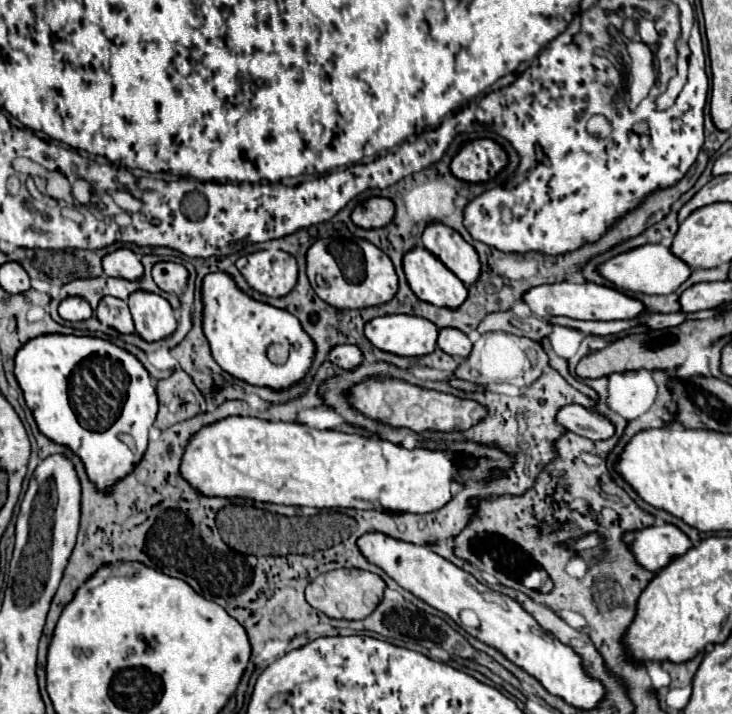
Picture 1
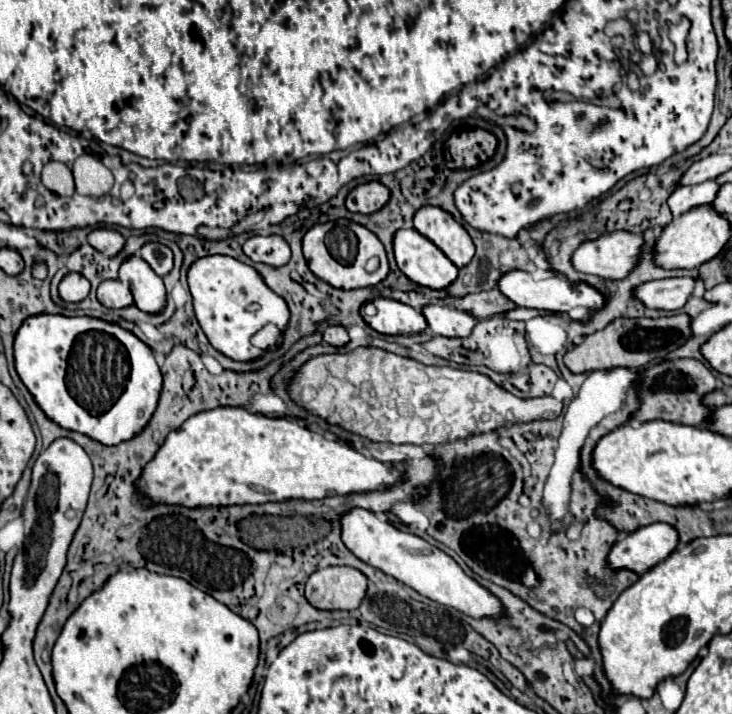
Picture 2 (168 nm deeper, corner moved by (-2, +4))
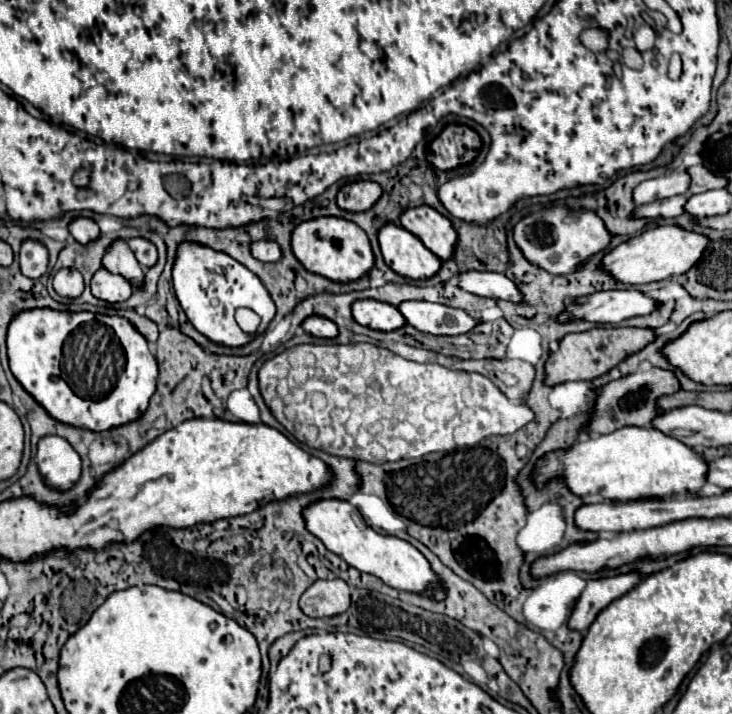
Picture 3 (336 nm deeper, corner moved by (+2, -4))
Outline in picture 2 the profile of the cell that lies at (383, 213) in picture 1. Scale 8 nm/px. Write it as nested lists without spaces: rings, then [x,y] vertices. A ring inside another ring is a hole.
[[[367,182],[349,192],[345,204],[347,210],[359,214],[373,214],[381,210],[391,198],[391,192],[381,182]]]

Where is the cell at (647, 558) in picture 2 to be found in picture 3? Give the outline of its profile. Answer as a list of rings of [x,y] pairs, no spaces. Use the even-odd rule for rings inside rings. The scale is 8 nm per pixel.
[[[637,572],[619,574],[615,578],[589,580],[585,590],[581,592],[579,600],[575,602],[575,608],[573,608],[573,614],[567,622],[567,626],[571,630],[583,632],[585,628],[591,626],[591,622],[597,618],[597,614],[603,608],[607,608],[613,600],[627,594],[637,584],[637,580],[639,580]]]

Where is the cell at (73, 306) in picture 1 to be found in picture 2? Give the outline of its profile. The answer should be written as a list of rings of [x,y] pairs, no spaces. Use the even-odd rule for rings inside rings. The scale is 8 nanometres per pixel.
[[[67,274],[59,284],[59,296],[63,302],[81,302],[89,296],[89,280],[81,274]]]

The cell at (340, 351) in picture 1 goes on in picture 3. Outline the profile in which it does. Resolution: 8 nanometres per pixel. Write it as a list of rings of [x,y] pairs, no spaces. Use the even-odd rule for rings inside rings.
[[[307,316],[303,322],[301,322],[301,328],[311,334],[311,336],[317,336],[317,338],[335,338],[339,334],[335,322],[331,322],[329,318],[325,316]]]

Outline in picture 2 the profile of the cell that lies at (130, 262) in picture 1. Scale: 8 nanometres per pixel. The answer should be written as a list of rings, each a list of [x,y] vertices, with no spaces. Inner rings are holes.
[[[93,230],[87,240],[95,250],[105,254],[107,258],[115,258],[125,248],[125,238],[115,230]]]

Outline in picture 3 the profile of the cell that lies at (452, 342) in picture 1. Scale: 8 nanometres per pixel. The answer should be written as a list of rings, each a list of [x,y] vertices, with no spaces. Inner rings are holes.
[[[425,300],[401,302],[397,310],[403,314],[407,324],[419,332],[429,332],[435,336],[457,336],[461,332],[469,332],[469,328],[473,328],[473,320],[481,320],[463,310]]]

